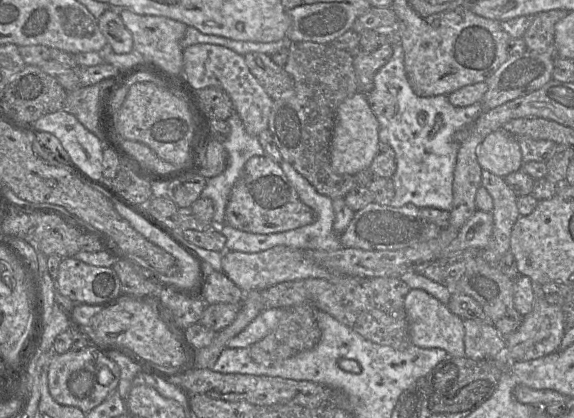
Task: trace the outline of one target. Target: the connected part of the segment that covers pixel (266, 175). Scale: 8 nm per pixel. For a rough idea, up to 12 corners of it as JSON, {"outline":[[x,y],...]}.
{"outline":[[269,156],[236,180],[225,224],[272,234],[316,220]]}

